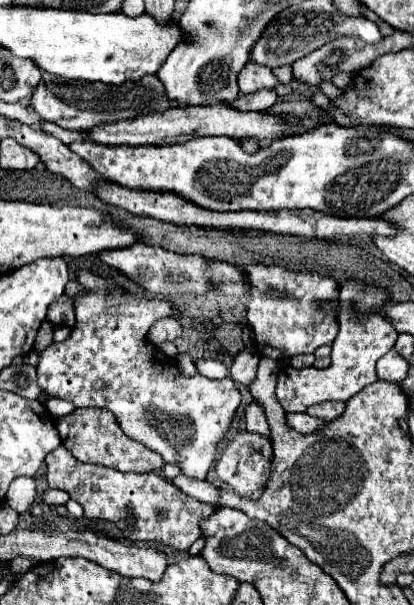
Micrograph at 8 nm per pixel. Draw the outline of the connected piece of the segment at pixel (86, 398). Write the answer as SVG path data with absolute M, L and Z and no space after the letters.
M78 270L78 282L86 288L86 294L74 296L76 328L72 330L70 338L64 342L52 342L46 350L40 352L40 362L36 366L38 384L50 396L70 400L76 404L76 408L106 408L114 412L126 436L132 436L150 450L158 452L166 464L176 464L184 476L206 480L206 474L216 460L218 442L230 428L234 412L240 404L240 392L236 384L232 378L212 380L202 374L186 378L180 374L174 358L164 356L154 344L148 342L146 334L156 321L166 316L178 318L178 312L168 300L146 300L144 296L130 292L110 290L102 278L90 274L88 270Z

